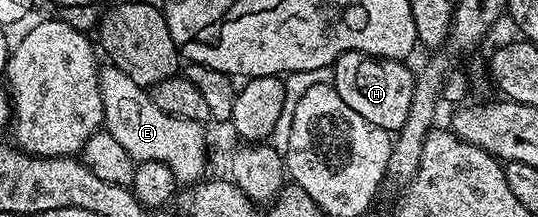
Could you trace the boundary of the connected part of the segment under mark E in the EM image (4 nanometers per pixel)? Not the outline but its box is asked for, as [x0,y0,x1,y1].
[100,67,208,183]

